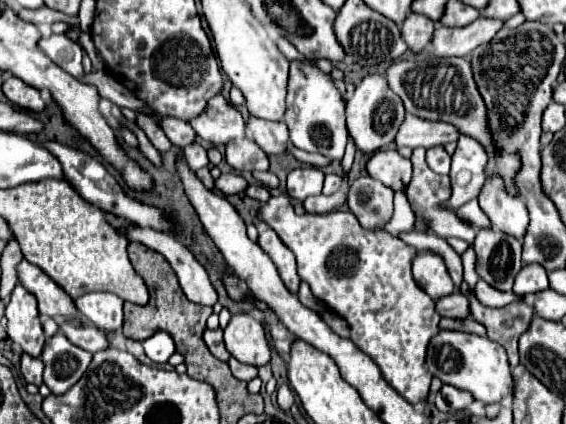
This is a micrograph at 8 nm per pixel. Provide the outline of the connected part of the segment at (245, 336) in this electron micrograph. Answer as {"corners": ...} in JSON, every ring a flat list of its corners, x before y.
{"corners":[[237,313,225,327,227,351,243,363,261,367,269,363,271,349,261,321,249,313]]}

